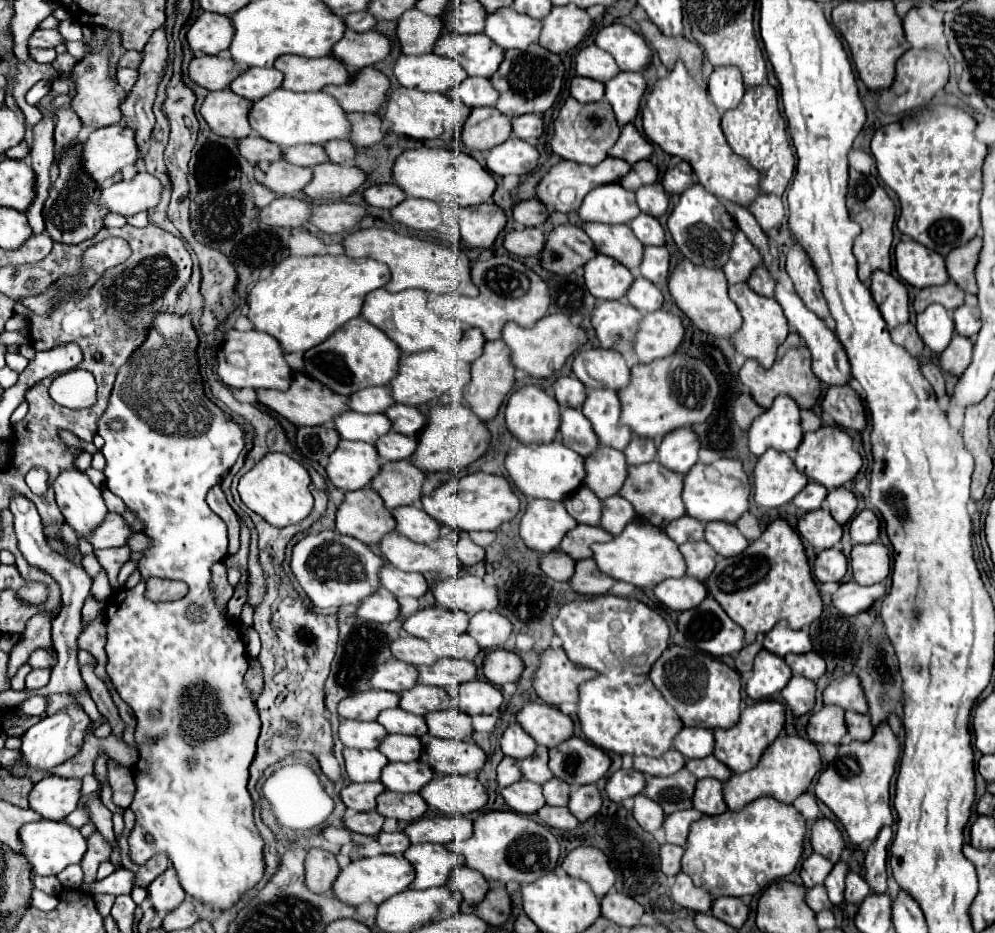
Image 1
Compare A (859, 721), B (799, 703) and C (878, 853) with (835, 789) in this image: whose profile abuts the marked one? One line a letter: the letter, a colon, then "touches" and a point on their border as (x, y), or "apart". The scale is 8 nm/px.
A: touches (862, 741)
B: apart
C: touches (878, 834)

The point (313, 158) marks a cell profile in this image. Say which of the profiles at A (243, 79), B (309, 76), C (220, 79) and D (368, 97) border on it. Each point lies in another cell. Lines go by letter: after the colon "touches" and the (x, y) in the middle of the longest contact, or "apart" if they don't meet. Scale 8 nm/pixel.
A: apart
B: apart
C: apart
D: apart

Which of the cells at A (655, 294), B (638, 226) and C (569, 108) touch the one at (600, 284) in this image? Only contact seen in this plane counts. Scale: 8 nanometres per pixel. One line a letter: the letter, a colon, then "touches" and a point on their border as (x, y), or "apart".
A: touches (629, 287)
B: apart
C: apart

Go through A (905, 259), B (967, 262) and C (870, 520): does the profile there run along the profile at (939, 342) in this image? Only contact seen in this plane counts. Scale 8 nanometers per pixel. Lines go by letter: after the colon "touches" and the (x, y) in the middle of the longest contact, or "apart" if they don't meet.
A: apart
B: apart
C: apart

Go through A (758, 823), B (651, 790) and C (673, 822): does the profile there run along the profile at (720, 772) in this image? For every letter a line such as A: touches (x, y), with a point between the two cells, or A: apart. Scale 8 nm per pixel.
A: apart
B: touches (691, 773)
C: apart

